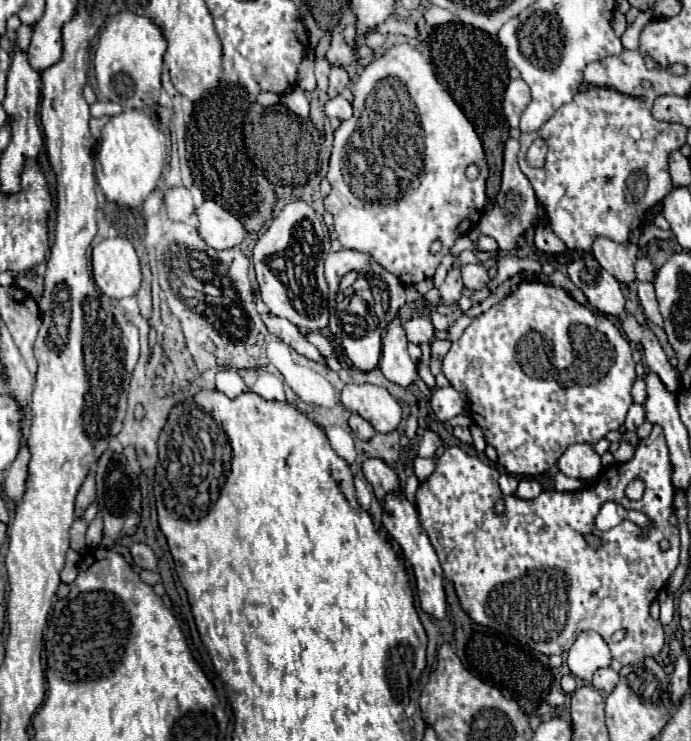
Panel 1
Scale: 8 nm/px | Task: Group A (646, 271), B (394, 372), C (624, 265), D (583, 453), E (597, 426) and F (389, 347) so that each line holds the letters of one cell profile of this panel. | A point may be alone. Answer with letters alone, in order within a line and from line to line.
A
B F
C
D
E

